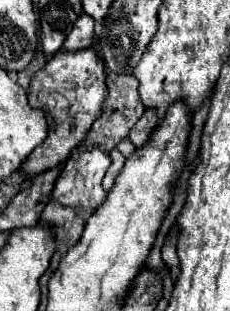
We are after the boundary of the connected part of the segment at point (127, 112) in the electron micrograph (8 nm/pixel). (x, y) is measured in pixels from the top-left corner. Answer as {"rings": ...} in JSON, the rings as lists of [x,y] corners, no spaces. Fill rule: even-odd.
{"rings":[[[109,73],[107,75],[107,99],[103,103],[103,111],[99,115],[99,119],[95,119],[95,123],[91,125],[87,137],[85,137],[85,145],[93,147],[93,145],[101,145],[107,153],[117,147],[117,143],[129,135],[129,129],[141,119],[145,107],[141,103],[139,97],[139,81],[135,79],[135,75],[119,75],[119,73]]]}

